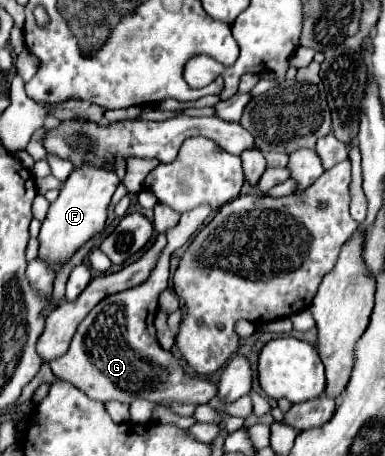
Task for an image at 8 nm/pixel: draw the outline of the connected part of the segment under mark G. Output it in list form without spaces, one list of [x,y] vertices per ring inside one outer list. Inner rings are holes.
[[[197,206],[181,214],[179,222],[165,232],[167,246],[161,252],[155,270],[151,270],[151,276],[141,286],[107,296],[87,314],[73,336],[69,352],[49,362],[55,378],[71,382],[89,398],[101,402],[133,402],[143,398],[155,404],[179,402],[199,406],[209,404],[209,400],[217,396],[217,386],[209,380],[189,378],[183,374],[183,368],[177,364],[175,356],[159,346],[153,326],[157,314],[157,296],[169,284],[169,256],[191,238],[191,234],[205,222],[209,214],[209,206]]]

